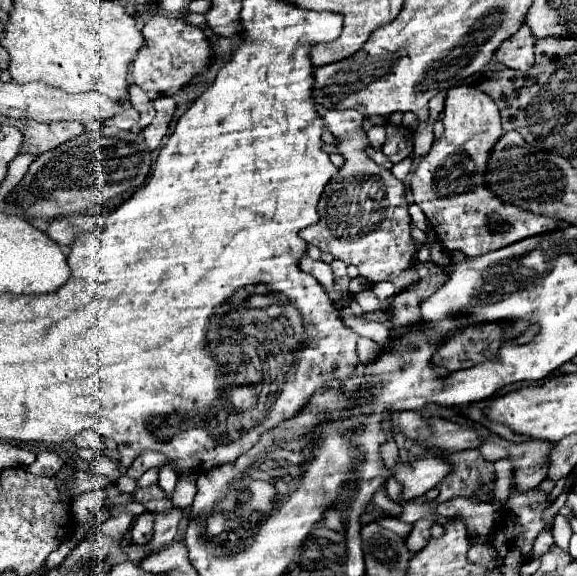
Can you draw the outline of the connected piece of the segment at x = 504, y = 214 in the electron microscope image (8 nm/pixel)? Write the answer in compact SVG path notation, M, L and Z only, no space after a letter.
M462 83L448 89L444 101L444 135L432 145L430 153L422 157L410 177L414 203L424 211L430 225L436 229L442 247L448 251L464 251L468 257L480 257L560 225L558 221L538 217L520 207L500 203L484 189L486 159L502 131L498 105L478 85Z

